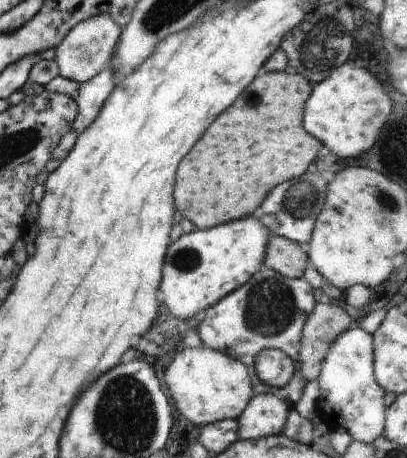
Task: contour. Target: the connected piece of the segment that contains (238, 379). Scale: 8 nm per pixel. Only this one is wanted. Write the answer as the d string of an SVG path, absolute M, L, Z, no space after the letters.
M202 345L173 352L171 358L164 370L164 381L171 393L171 400L177 413L198 428L225 419L238 420L255 395L247 367L232 356Z

